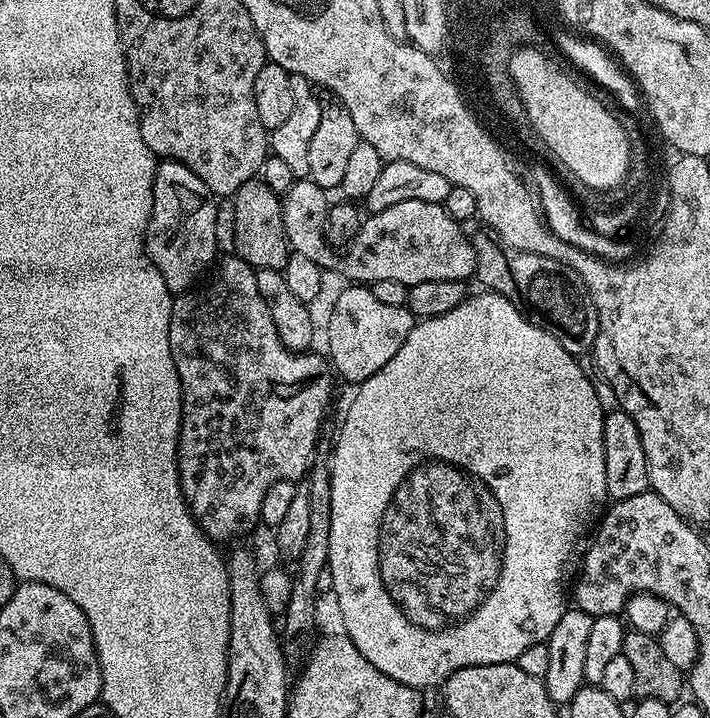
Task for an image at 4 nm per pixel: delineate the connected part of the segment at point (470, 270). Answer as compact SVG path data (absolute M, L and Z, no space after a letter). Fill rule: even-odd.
M398 202L398 206L371 213L361 223L360 241L351 245L349 256L338 268L349 281L360 286L371 286L374 282L402 282L411 286L442 279L464 282L475 273L476 255L469 233L460 228L461 221L450 218L443 204Z

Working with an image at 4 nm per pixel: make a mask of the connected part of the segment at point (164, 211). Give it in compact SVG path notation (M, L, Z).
M167 158L156 165L154 190L152 191L152 213L148 219L148 233L144 236L144 249L154 262L162 282L174 294L187 292L197 283L196 275L207 264L218 260L216 247L217 201L212 191L185 164Z

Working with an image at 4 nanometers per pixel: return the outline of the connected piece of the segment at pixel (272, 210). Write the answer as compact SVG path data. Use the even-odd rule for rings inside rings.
M259 178L242 182L242 186L238 186L238 190L230 198L230 223L234 230L235 255L242 257L251 268L278 271L286 266L290 249L286 226L282 226L281 199L281 193L270 190L270 186L266 186L266 182Z

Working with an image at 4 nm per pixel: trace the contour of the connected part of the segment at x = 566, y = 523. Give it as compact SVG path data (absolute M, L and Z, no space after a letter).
M480 290L477 296L469 295L460 305L454 306L452 310L447 310L437 317L421 319L406 334L406 342L402 342L402 350L378 370L370 378L366 378L358 385L357 398L350 408L350 412L342 419L340 425L340 437L336 440L336 449L332 452L330 459L332 477L332 516L330 518L330 542L327 571L330 573L330 592L336 595L336 604L340 607L340 616L344 619L343 631L358 646L362 658L366 662L374 662L382 674L394 678L400 684L405 684L411 688L427 690L435 686L443 685L445 678L457 672L459 668L466 666L490 666L491 664L510 664L522 654L522 650L535 644L543 644L547 641L549 634L558 626L558 618L566 611L570 604L570 585L577 575L578 569L584 559L584 553L590 543L590 537L594 532L594 525L601 519L602 509L608 500L606 490L606 462L602 454L602 426L604 425L604 411L598 402L598 394L594 394L594 386L590 386L590 378L582 370L579 359L570 355L546 330L539 328L537 324L531 324L524 313L518 311L511 302L504 296L496 292Z

